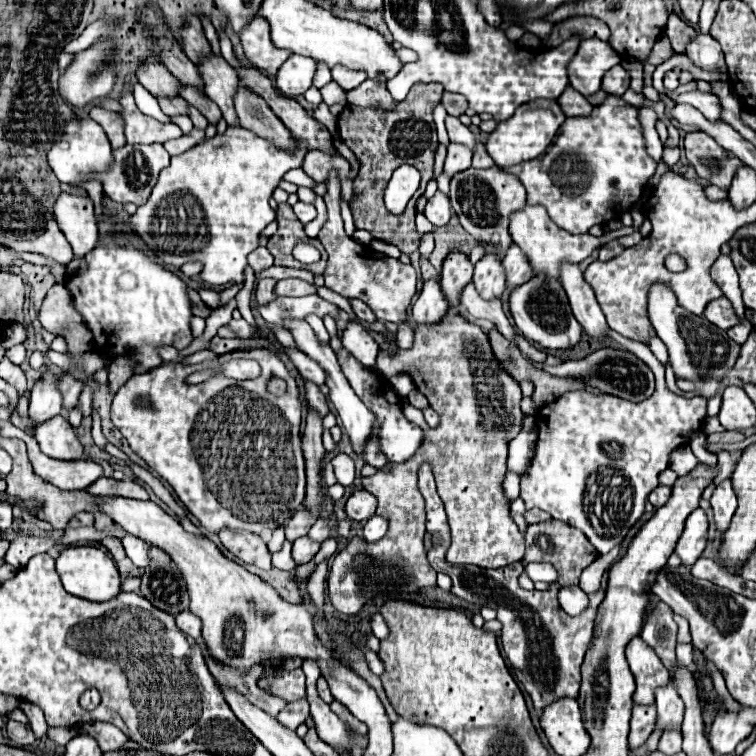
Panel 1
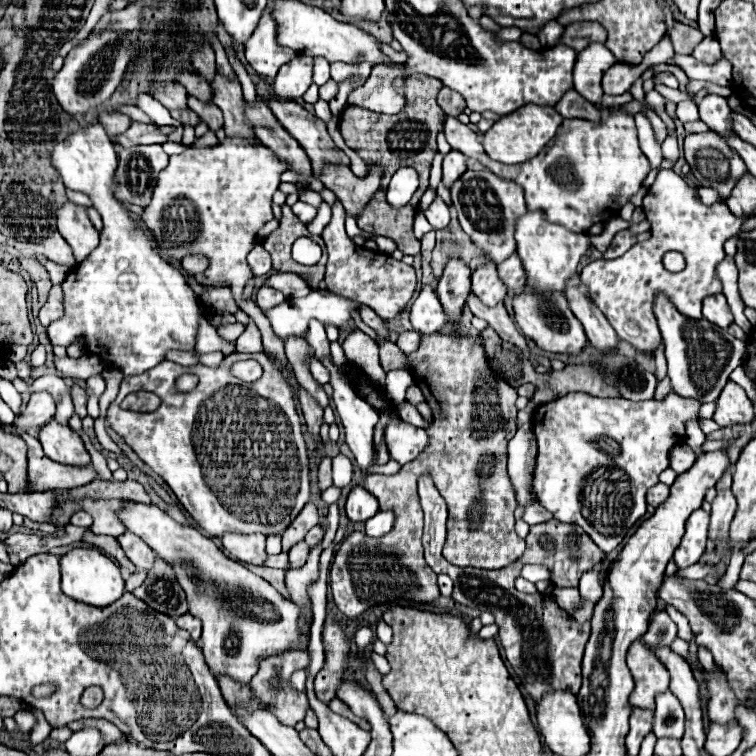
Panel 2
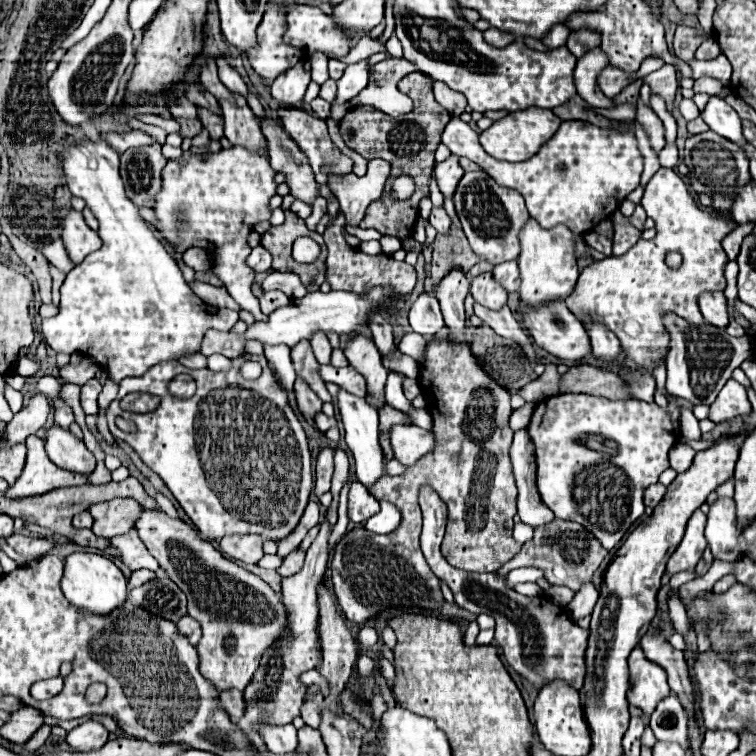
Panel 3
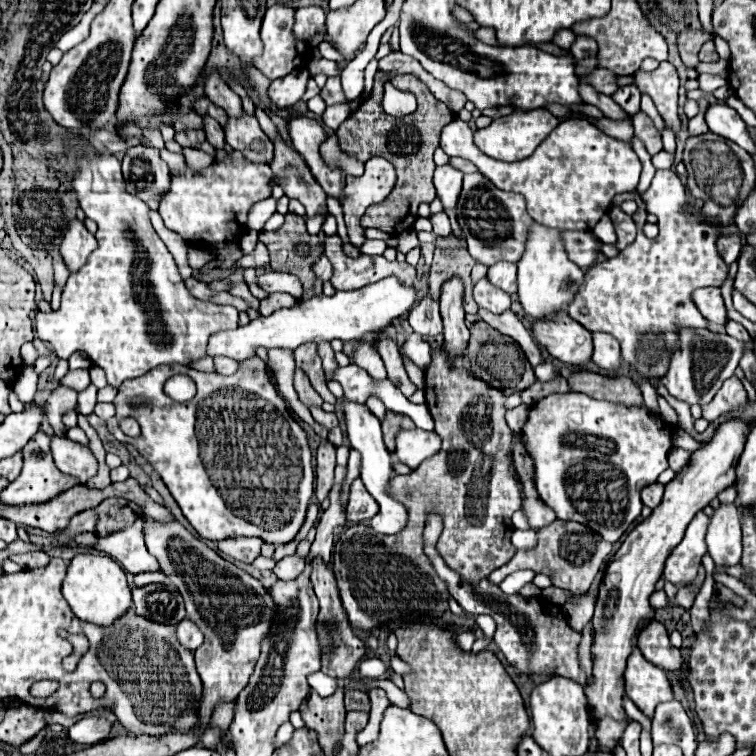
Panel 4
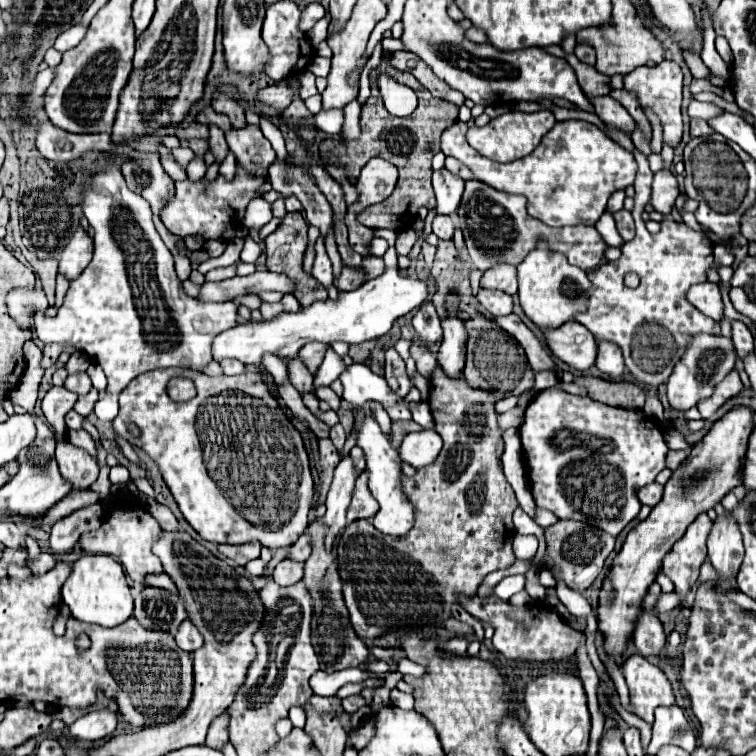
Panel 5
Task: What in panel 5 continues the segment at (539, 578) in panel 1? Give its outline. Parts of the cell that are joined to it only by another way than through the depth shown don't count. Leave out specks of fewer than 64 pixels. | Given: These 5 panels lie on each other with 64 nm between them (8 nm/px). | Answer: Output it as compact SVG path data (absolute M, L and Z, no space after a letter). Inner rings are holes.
M514 574L514 576L508 576L504 578L496 588L496 596L502 598L502 600L510 600L514 594L522 592L524 590L524 584L526 584L526 576L524 574Z

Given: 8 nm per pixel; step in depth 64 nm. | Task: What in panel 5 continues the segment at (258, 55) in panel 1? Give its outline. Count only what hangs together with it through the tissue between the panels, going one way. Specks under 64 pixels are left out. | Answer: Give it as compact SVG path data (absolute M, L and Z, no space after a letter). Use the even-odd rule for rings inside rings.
M276 2L266 8L262 38L270 50L270 60L264 66L264 74L270 76L272 80L282 80L292 72L296 72L298 60L302 60L302 56L308 56L308 52L312 50L310 40L298 30L298 20L300 20L300 8L294 2Z

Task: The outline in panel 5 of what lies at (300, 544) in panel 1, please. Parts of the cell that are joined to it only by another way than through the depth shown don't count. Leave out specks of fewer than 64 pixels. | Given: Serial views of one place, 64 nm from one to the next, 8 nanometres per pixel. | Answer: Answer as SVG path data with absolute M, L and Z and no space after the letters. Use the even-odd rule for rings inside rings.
M282 560L274 572L272 578L280 584L280 586L290 586L298 580L302 580L304 574L304 562L296 562L296 560Z

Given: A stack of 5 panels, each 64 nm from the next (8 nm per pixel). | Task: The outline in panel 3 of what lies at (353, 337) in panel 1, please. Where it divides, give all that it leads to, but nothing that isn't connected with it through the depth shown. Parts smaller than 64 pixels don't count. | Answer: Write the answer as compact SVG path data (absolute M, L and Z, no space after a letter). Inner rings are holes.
M356 334L354 338L348 340L344 354L350 366L356 368L366 378L366 384L368 384L366 400L380 410L384 406L384 384L386 384L388 370L384 370L382 366L380 352L374 340L364 334Z

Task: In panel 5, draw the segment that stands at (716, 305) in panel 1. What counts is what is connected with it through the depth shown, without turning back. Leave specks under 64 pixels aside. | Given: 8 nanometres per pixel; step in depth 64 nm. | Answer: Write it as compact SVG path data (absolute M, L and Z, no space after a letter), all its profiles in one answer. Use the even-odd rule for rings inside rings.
M706 282L706 284L696 284L688 290L688 302L692 302L702 314L708 318L720 322L722 320L722 298L720 298L720 288L718 284Z

